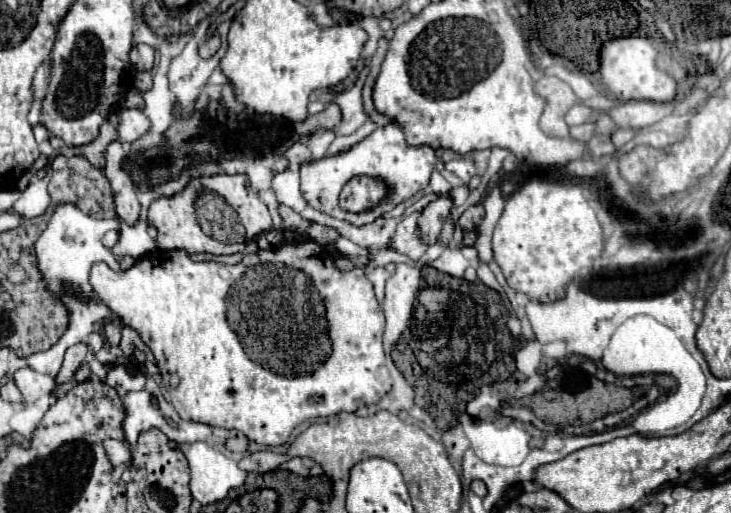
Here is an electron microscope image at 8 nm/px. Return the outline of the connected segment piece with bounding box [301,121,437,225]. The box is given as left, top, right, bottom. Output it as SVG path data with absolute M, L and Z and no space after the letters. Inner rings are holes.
M391 121L385 127L377 127L369 137L365 137L363 141L359 141L357 145L353 145L347 151L341 151L333 157L323 157L317 161L309 161L301 165L301 193L305 197L305 201L319 211L325 211L331 217L341 217L345 221L353 221L353 225L367 225L373 223L375 219L379 219L383 213L391 211L395 205L399 205L401 201L413 197L417 191L425 189L429 185L431 173L435 169L435 149L431 147L413 147L405 141L405 135L399 127L399 123ZM357 175L373 175L373 177L381 177L391 189L393 195L383 201L383 205L367 211L367 213L347 213L339 207L339 193L343 189L343 185Z

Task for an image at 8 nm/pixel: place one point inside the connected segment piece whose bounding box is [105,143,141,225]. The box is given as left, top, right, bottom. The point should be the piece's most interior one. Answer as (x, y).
(128, 208)

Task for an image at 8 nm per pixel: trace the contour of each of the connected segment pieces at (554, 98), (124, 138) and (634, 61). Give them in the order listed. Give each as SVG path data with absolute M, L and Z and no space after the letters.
M541 77L535 83L535 91L545 99L545 109L539 121L543 133L551 137L569 137L569 125L565 123L565 113L571 105L571 99L577 99L571 87L557 77Z
M139 109L119 111L119 137L121 143L133 143L149 129L149 119Z
M621 37L621 39L611 39L601 47L599 71L603 83L619 101L631 101L631 99L645 99L655 103L673 101L677 95L677 81L669 77L669 73L663 73L655 61L657 61L657 49L649 39Z

